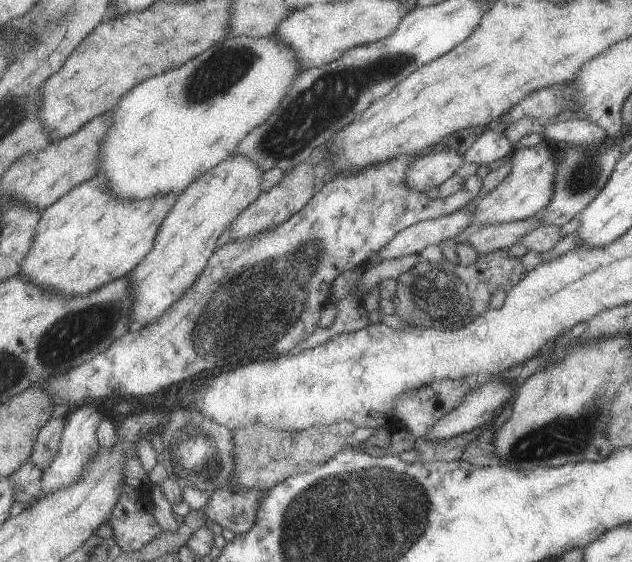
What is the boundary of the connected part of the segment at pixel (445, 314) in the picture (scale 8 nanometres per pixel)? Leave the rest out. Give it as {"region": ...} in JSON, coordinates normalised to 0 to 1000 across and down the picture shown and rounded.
{"region":[[[786,443],[771,452],[758,452],[752,466],[736,473],[729,464],[676,466],[668,459],[644,484],[638,484],[627,495],[627,518],[619,530],[625,555],[639,575],[639,582],[663,582],[665,585],[685,585],[690,589],[723,587],[753,562],[774,552],[774,530],[777,523],[794,512],[802,520],[813,505],[829,493],[832,477],[824,472],[818,457],[809,457],[799,443]]]}

